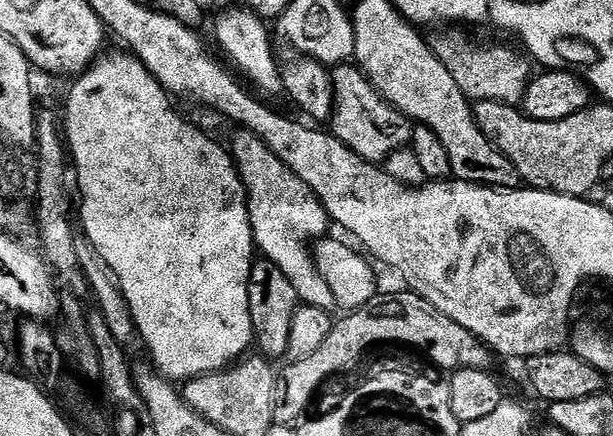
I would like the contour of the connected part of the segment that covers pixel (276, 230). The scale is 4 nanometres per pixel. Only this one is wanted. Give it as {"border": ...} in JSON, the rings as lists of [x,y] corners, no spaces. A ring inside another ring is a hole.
{"border":[[[238,131],[234,137],[234,145],[232,144],[232,156],[234,164],[238,167],[238,173],[242,177],[242,186],[246,188],[246,206],[250,212],[257,252],[265,260],[276,263],[280,271],[284,271],[288,283],[296,287],[296,295],[301,304],[320,307],[327,311],[333,310],[334,296],[328,287],[328,279],[324,279],[324,275],[318,270],[312,252],[312,243],[325,238],[326,228],[331,228],[332,225],[322,200],[312,191],[312,187],[308,187],[308,183],[304,183],[304,179],[300,179],[300,175],[296,175],[289,169],[254,133]]]}

